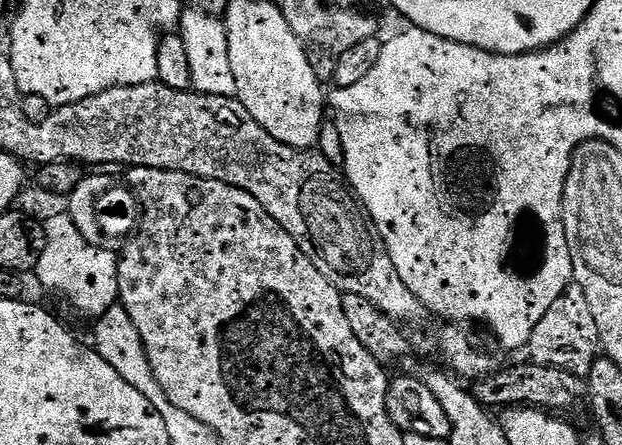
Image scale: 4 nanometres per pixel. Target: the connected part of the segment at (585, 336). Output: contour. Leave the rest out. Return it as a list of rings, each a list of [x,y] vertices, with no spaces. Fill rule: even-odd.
[[[572,285],[553,301],[549,313],[537,321],[537,329],[533,329],[533,337],[527,343],[526,350],[531,351],[530,362],[540,363],[546,367],[565,369],[574,375],[586,376],[591,371],[596,359],[601,355],[599,330],[593,317],[593,309],[589,309],[589,297],[577,285]]]

